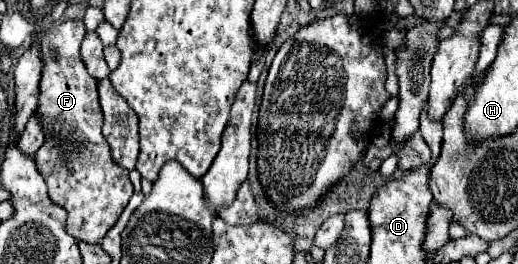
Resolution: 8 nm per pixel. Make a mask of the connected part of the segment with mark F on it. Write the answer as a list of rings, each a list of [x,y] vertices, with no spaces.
[[[66,20],[66,22],[50,26],[50,30],[42,30],[42,34],[34,34],[34,38],[30,38],[28,42],[28,46],[44,46],[44,52],[42,52],[44,66],[42,66],[40,86],[38,86],[40,94],[38,94],[36,114],[38,114],[38,120],[42,122],[46,140],[42,148],[36,152],[34,160],[36,160],[38,172],[42,174],[48,186],[50,200],[68,212],[66,232],[74,236],[76,240],[96,244],[116,224],[118,216],[126,208],[134,190],[132,190],[128,172],[112,160],[110,146],[102,134],[102,108],[98,102],[96,80],[88,74],[80,58],[80,42],[84,34],[86,34],[86,28],[82,20]]]

